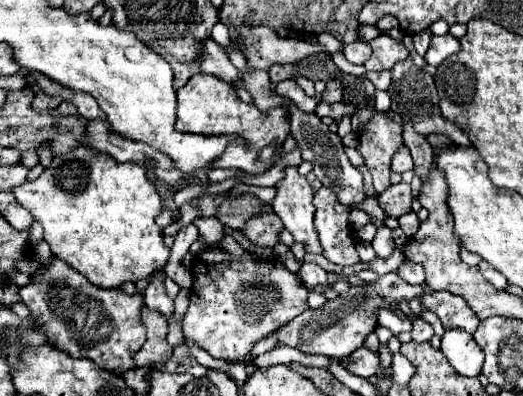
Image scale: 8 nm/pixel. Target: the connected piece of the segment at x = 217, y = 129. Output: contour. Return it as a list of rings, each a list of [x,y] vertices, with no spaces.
[[[197,73],[193,75],[185,87],[181,87],[177,97],[177,131],[183,133],[203,133],[203,135],[238,135],[235,141],[229,143],[223,155],[213,163],[215,168],[237,168],[247,171],[247,173],[263,173],[267,169],[265,163],[258,161],[261,149],[265,145],[269,145],[273,139],[277,139],[279,143],[285,141],[285,137],[289,135],[289,117],[287,111],[283,107],[273,107],[267,111],[257,109],[253,103],[243,103],[235,91],[235,87],[223,79],[217,79],[215,75],[205,75],[205,73]]]

